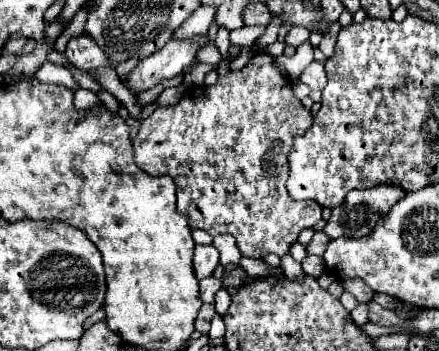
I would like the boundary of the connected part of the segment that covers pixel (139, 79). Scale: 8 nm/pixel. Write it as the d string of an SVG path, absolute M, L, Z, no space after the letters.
M170 40L156 54L142 60L130 74L122 78L122 82L134 94L142 94L156 84L162 84L164 80L170 80L188 70L196 50L198 40Z

